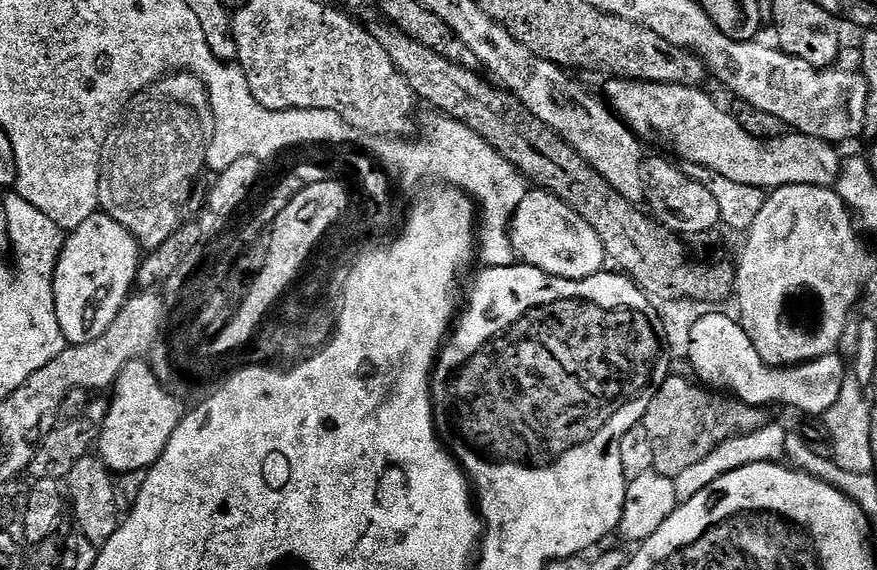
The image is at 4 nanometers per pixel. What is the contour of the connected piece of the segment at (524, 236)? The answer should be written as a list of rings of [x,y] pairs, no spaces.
[[[531,189],[520,202],[511,220],[511,235],[517,257],[551,276],[593,279],[608,260],[600,235],[590,224],[568,204],[543,189]]]

